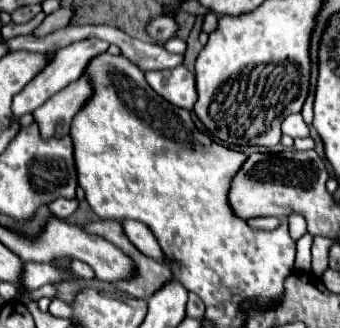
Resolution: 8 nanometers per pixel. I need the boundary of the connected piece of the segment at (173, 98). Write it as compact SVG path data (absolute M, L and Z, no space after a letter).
M173 68L173 70L149 70L145 72L147 84L163 96L167 102L191 110L197 100L195 90L195 76L185 68Z

